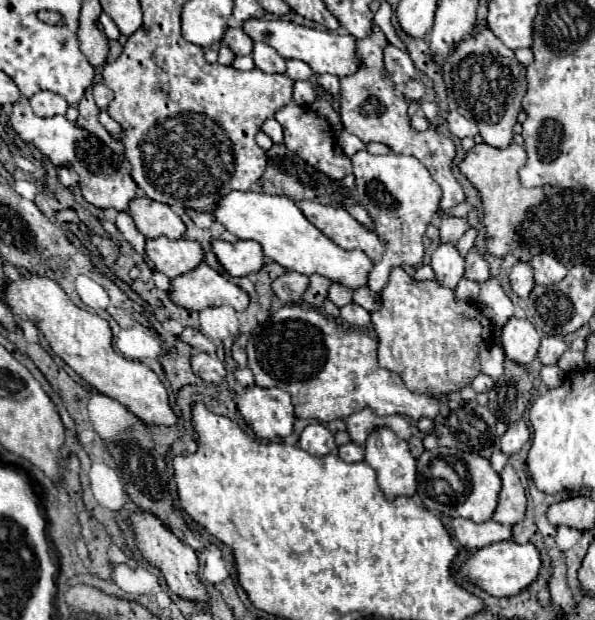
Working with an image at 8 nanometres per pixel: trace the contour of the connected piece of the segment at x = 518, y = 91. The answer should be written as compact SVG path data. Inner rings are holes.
M489 27L463 39L443 63L443 79L457 111L475 121L483 141L493 147L509 147L513 143L513 127L527 93L525 71L527 69L515 59L515 53L505 47Z

